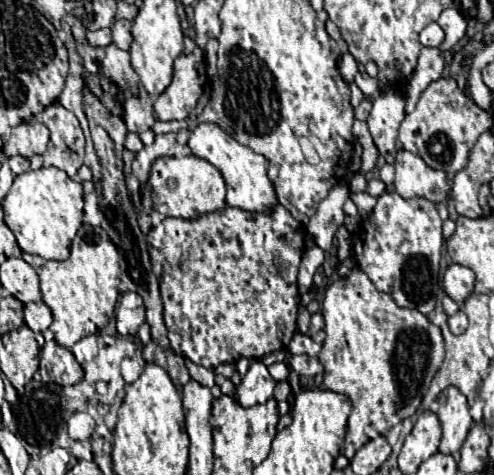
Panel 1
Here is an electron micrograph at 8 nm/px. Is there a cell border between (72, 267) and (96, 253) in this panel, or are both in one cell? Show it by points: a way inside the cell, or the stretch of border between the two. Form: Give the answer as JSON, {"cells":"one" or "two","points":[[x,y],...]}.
{"cells":"one","points":[[85,267]]}

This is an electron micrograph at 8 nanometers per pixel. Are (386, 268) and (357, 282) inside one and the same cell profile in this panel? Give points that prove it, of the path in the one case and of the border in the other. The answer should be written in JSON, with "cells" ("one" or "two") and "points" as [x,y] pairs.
{"cells":"two","points":[[356,267],[359,267],[359,270],[362,270],[369,277],[369,280],[373,282],[375,288],[380,293],[389,294],[389,296],[391,297]]}

